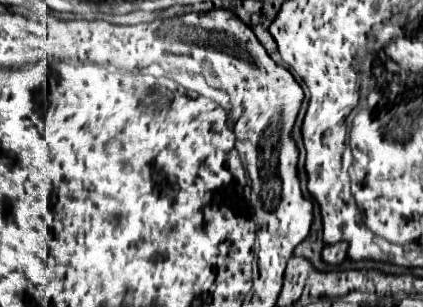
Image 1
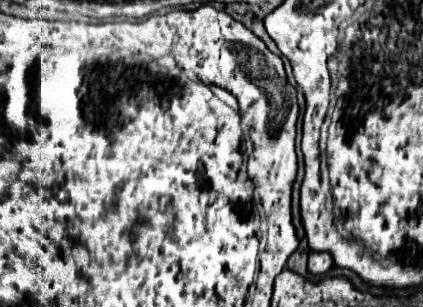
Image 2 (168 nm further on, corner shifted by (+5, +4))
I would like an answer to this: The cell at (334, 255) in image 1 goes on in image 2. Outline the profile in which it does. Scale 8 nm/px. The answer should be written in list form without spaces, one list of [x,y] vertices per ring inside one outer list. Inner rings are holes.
[[[311,252],[311,256],[309,256],[311,274],[325,274],[331,266],[333,266],[333,258],[329,252]]]

